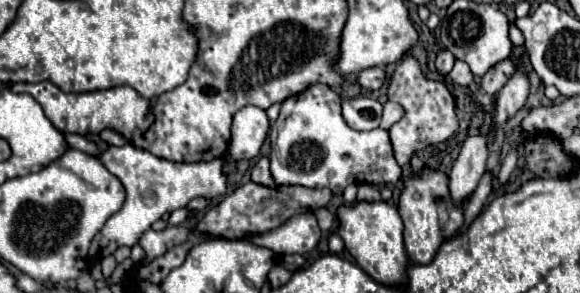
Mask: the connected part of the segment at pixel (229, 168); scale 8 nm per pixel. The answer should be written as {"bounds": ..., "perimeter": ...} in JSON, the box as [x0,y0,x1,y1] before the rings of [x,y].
{"bounds":[222,106,270,178],"perimeter":[[[244,106],[234,114],[230,146],[222,156],[222,174],[226,174],[226,178],[236,174],[240,160],[250,160],[260,154],[268,128],[270,120],[266,110],[258,106]]]}

